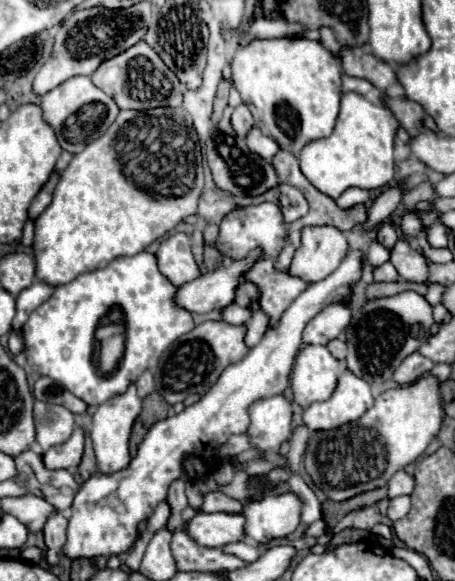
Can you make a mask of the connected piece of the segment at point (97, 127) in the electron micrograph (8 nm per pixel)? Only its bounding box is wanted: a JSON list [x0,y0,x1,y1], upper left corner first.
[40,76,118,154]

